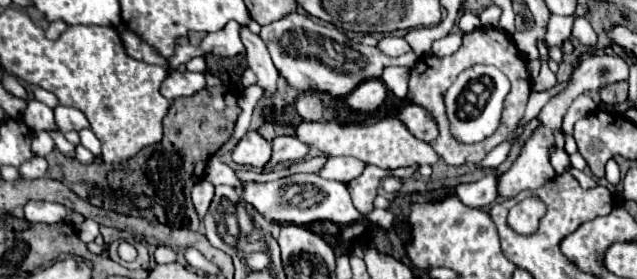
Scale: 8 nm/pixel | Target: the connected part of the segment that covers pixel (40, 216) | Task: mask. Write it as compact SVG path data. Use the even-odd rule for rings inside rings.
M27 201L23 211L29 223L59 223L67 217L67 209L61 203L49 201Z

